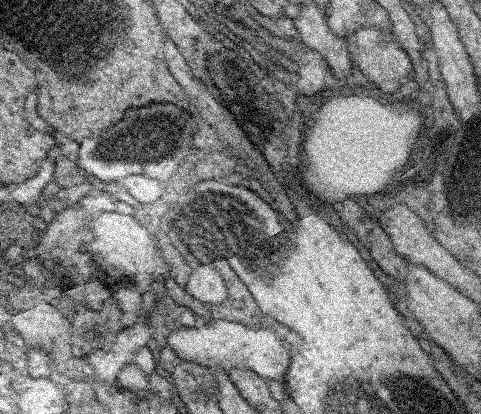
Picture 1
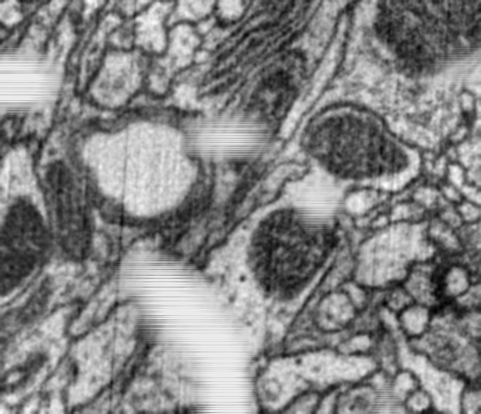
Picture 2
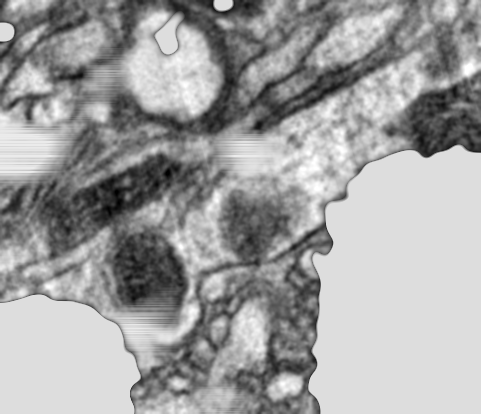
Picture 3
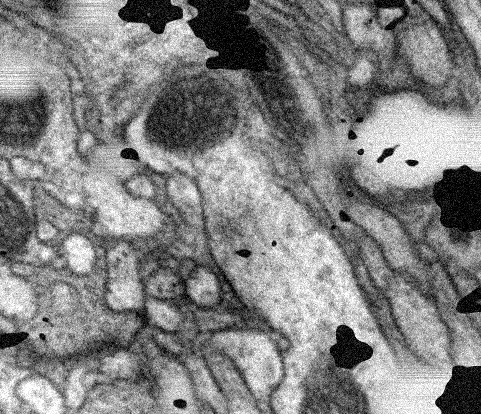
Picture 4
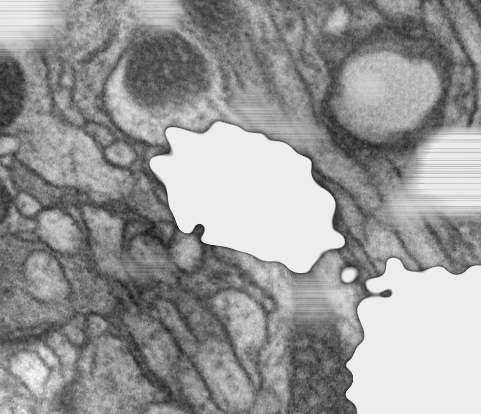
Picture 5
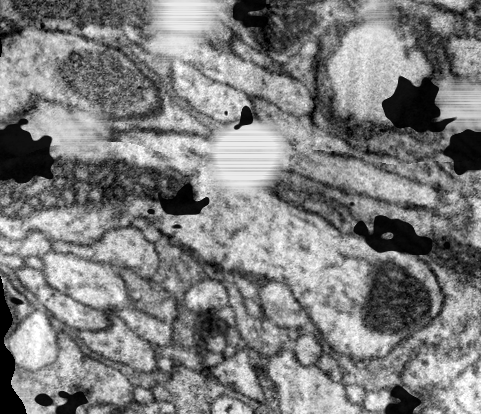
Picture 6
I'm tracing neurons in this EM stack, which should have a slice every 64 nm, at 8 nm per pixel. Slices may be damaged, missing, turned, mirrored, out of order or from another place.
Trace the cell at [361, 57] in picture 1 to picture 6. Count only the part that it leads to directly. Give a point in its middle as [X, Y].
[470, 60]

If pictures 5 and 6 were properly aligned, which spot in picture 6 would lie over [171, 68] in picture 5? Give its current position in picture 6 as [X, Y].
[384, 289]

